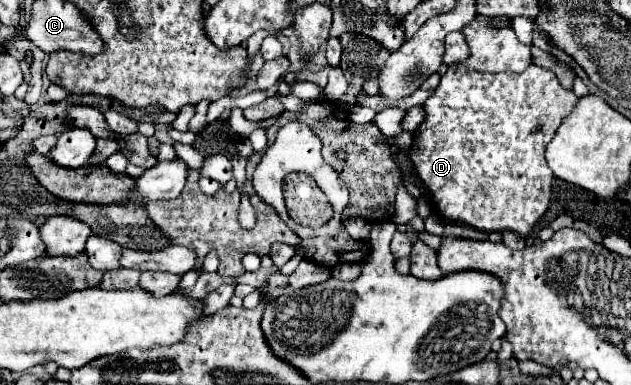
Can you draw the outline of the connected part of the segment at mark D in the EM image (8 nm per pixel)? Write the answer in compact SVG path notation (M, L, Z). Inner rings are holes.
M530 65L526 69L526 73L480 73L480 71L464 69L464 67L448 67L448 71L440 79L440 85L436 87L436 91L424 103L426 119L416 129L414 145L412 145L412 151L410 151L410 159L412 159L414 167L416 167L416 173L426 183L426 187L432 191L436 207L440 209L440 215L446 217L446 221L464 221L464 223L480 229L480 231L516 231L518 235L528 237L534 223L546 213L546 209L550 205L550 195L552 195L552 177L554 175L550 173L550 167L546 165L544 149L550 143L550 137L554 137L554 133L556 133L558 125L562 123L562 119L574 107L576 99L578 97L574 95L574 91L566 91L558 83L554 71L550 71L546 67L538 67L538 65Z

